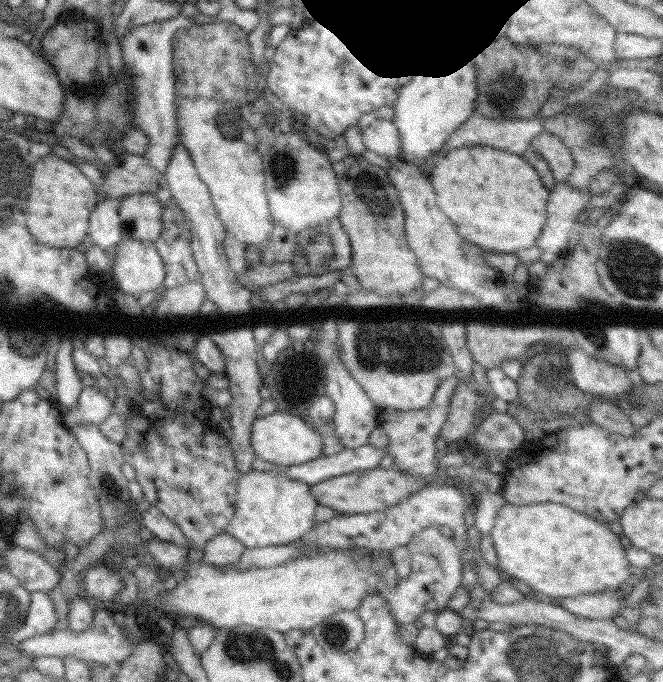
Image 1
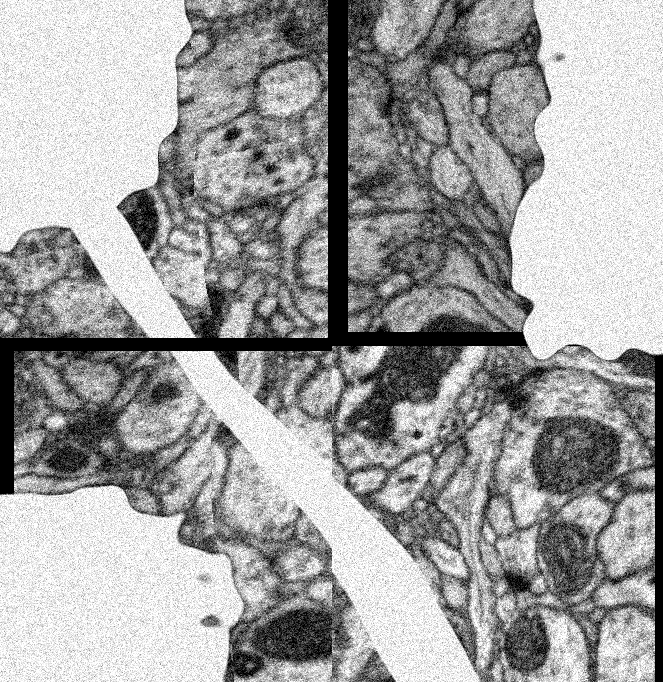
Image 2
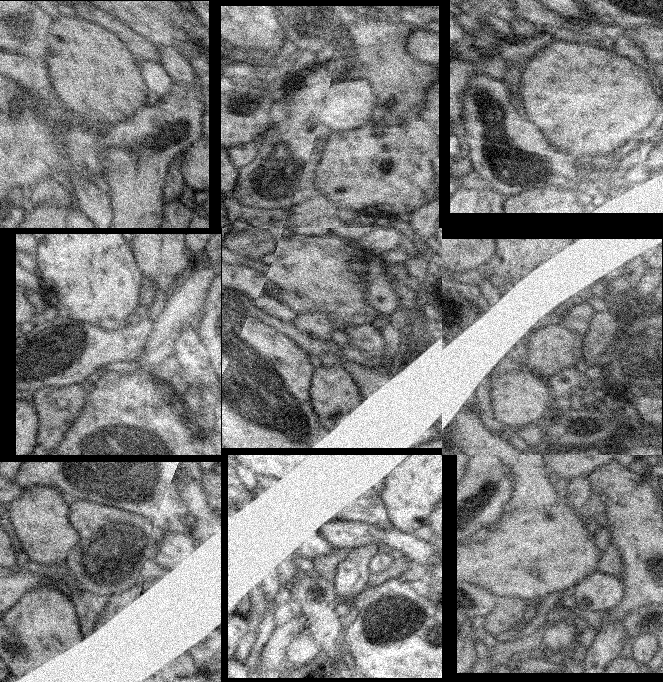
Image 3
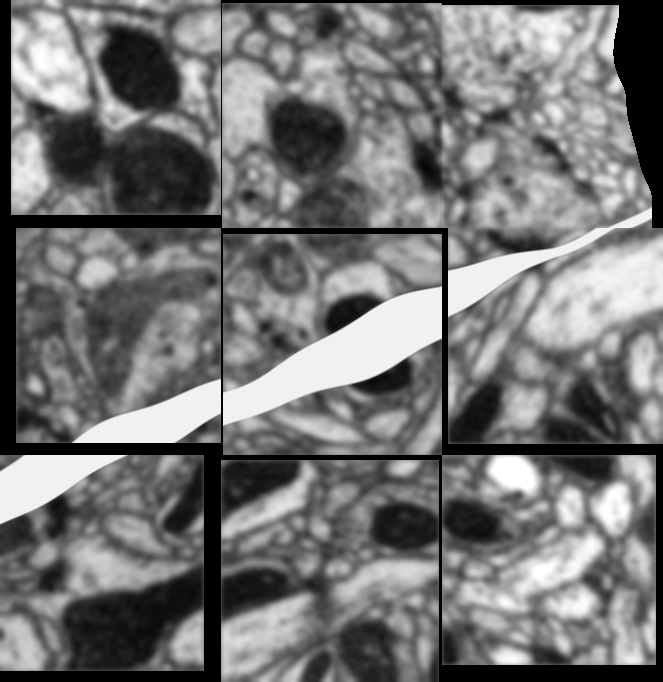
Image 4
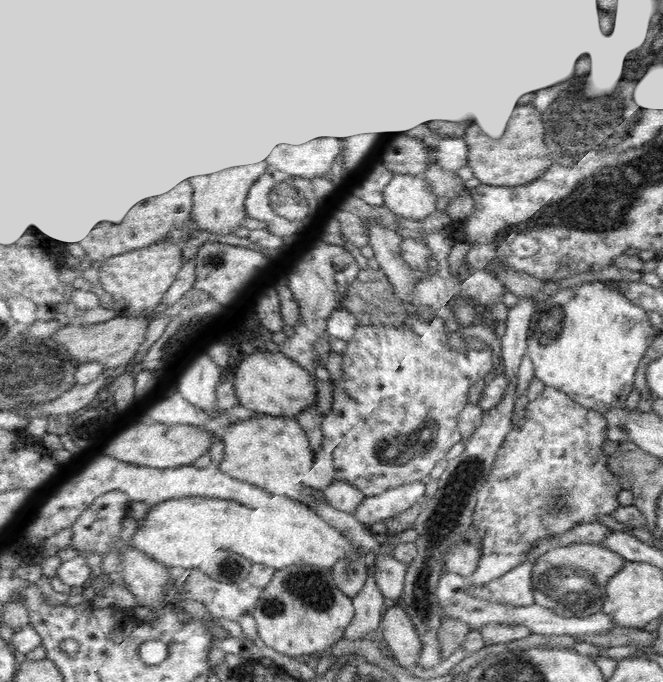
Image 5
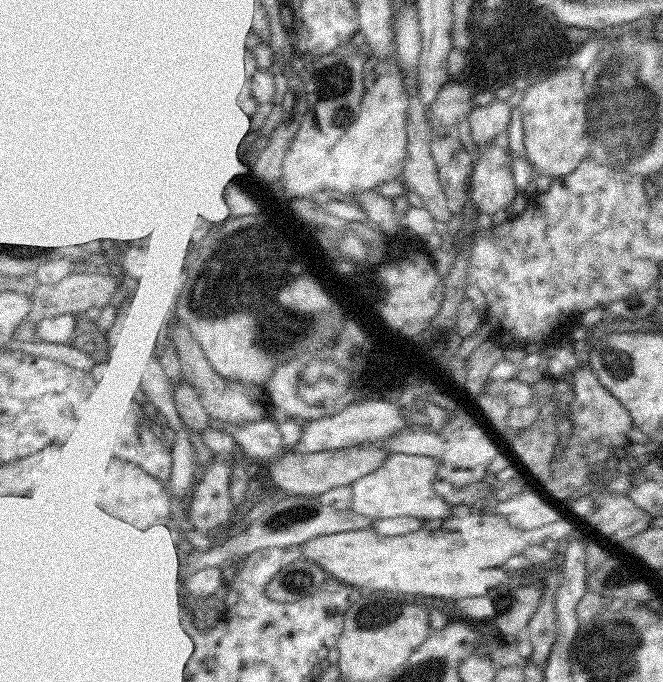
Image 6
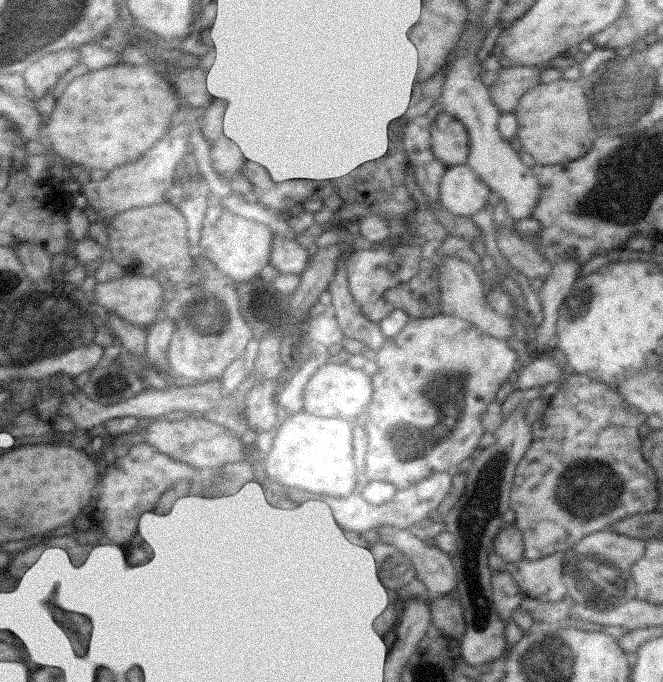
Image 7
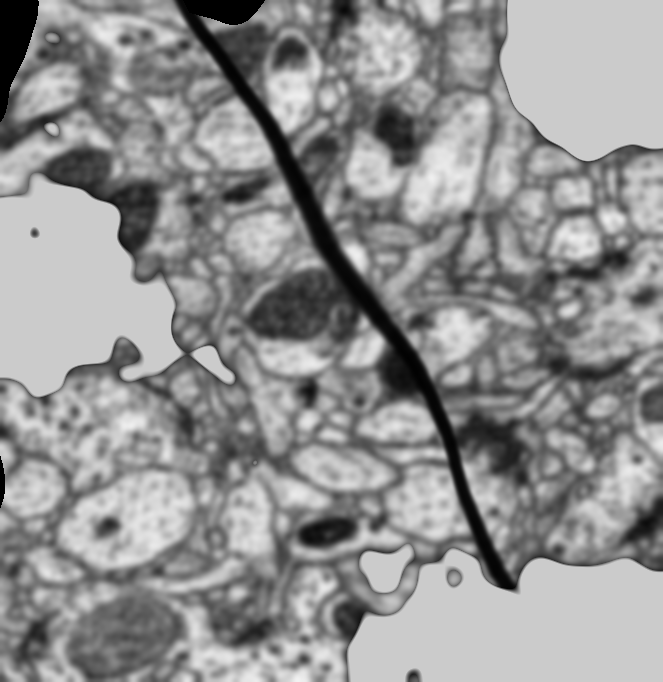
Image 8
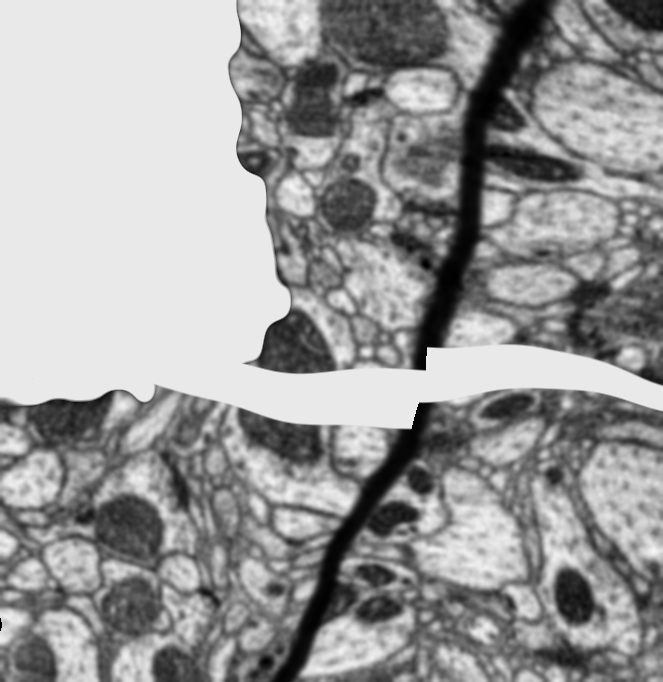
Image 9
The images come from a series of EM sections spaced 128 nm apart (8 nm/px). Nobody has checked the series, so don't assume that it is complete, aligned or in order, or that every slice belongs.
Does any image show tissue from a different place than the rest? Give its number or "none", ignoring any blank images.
4

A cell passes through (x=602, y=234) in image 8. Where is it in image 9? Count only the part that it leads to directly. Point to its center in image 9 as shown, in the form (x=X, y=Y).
(x=292, y=195)

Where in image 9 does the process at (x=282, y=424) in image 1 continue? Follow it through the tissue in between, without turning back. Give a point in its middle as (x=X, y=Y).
(x=358, y=447)

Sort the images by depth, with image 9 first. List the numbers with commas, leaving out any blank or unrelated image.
9, 3, 2, 7, 5, 1, 8, 6

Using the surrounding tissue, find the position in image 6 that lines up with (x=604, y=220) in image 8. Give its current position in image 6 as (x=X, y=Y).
(x=508, y=165)

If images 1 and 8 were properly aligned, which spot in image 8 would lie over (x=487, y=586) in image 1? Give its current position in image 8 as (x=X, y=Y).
(x=190, y=557)

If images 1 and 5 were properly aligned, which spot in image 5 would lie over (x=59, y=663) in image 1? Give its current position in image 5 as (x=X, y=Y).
(x=496, y=633)

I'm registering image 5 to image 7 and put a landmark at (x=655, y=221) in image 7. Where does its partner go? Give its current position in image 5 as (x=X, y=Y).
(x=633, y=235)

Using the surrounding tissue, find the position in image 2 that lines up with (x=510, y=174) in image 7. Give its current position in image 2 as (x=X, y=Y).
(x=489, y=158)

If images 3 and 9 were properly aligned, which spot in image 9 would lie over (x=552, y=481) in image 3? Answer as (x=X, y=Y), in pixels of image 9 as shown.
(x=467, y=479)

